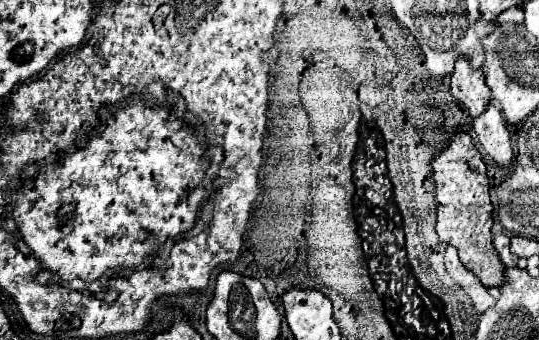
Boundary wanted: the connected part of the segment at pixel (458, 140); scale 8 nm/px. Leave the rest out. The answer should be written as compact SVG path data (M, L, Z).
M455 134L449 148L433 158L433 178L437 184L437 234L443 244L451 244L459 250L459 258L467 270L471 270L475 276L479 276L481 284L485 288L501 286L505 282L505 266L497 258L497 250L493 250L493 204L489 196L489 178L485 174L485 162L477 148L473 146L471 138L467 134Z

